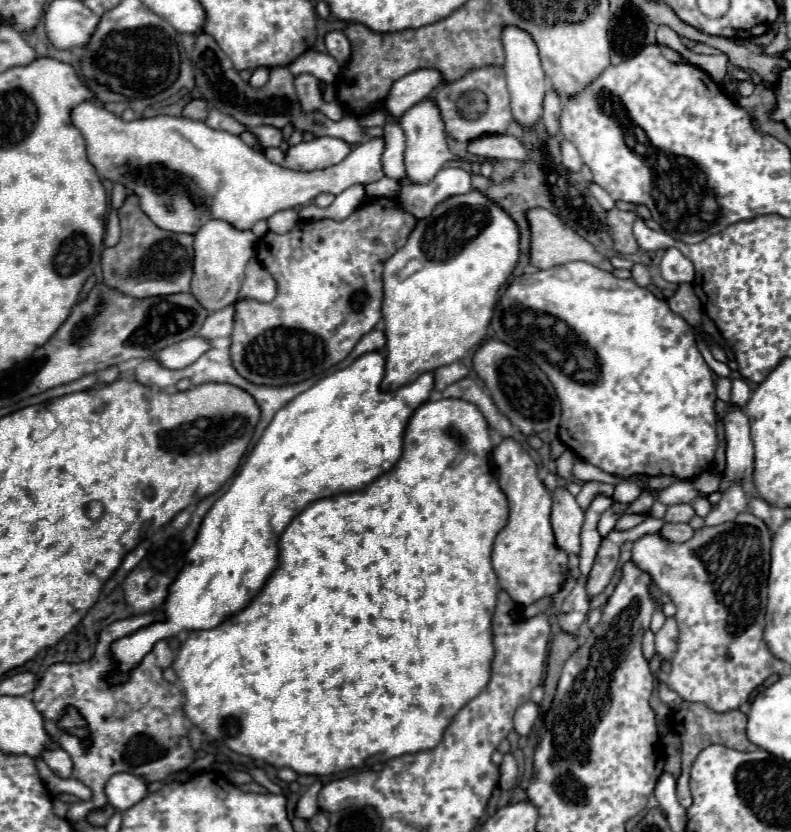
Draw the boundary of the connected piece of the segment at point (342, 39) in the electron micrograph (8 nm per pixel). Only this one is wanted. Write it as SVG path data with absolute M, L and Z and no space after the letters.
M330 31L330 33L326 33L324 45L326 45L328 53L340 65L344 65L348 61L348 57L350 57L350 43L348 43L348 39L346 39L346 35L342 31Z

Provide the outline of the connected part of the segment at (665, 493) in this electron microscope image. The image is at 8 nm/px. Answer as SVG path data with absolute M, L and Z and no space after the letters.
M678 481L676 485L670 485L666 489L662 489L658 493L658 499L664 505L674 505L674 503L682 503L682 501L692 501L698 495L698 491L694 491L692 487L686 487L684 481Z

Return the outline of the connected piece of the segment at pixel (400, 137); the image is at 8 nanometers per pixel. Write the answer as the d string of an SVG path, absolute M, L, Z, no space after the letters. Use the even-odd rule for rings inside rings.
M376 111L360 119L362 125L380 125L384 129L384 153L382 153L382 169L386 177L402 179L404 177L404 147L406 137L398 123L390 123L384 111Z

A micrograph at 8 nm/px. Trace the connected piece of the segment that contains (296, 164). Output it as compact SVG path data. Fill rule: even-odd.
M316 137L312 141L302 141L286 151L278 147L264 149L264 155L286 169L294 171L314 171L340 163L350 153L350 145L336 137Z

